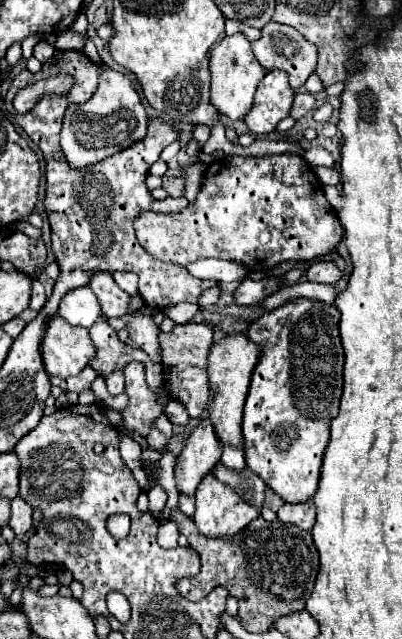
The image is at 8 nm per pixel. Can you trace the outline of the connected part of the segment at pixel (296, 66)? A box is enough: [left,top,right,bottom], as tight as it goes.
[251,21,317,89]

